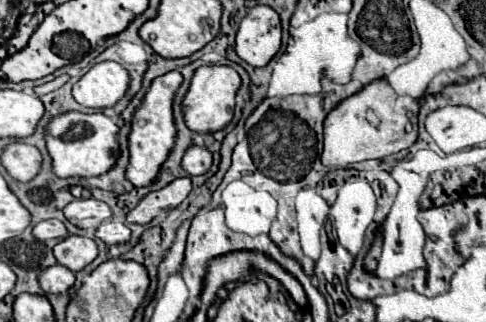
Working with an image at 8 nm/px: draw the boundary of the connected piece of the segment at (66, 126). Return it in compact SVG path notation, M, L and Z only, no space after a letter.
M101 112L61 114L47 128L47 150L53 158L53 172L59 178L93 178L109 172L119 158L119 126Z

